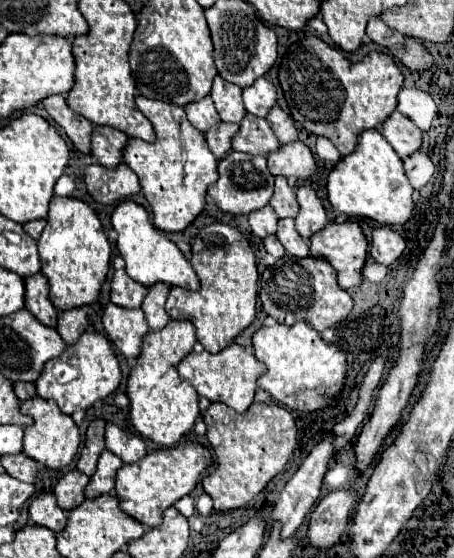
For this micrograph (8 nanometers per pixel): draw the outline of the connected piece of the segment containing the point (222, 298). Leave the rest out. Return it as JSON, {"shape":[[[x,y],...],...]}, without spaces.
{"shape":[[[213,223],[199,229],[197,237],[191,245],[191,265],[197,271],[201,287],[197,291],[181,291],[179,287],[171,287],[165,309],[171,319],[189,319],[197,329],[197,341],[211,353],[217,353],[227,343],[231,343],[253,319],[255,319],[255,303],[257,303],[257,265],[255,255],[249,247],[249,241],[243,233],[239,233],[231,225]]]}

